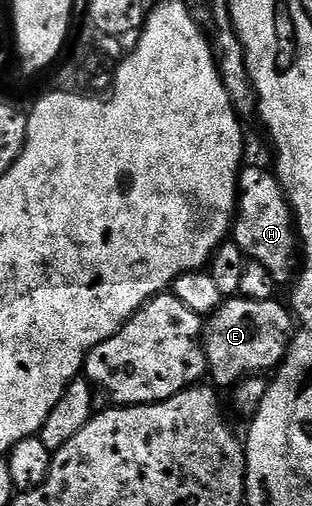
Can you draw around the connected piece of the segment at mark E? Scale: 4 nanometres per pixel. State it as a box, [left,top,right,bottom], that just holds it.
[204,296,294,387]

